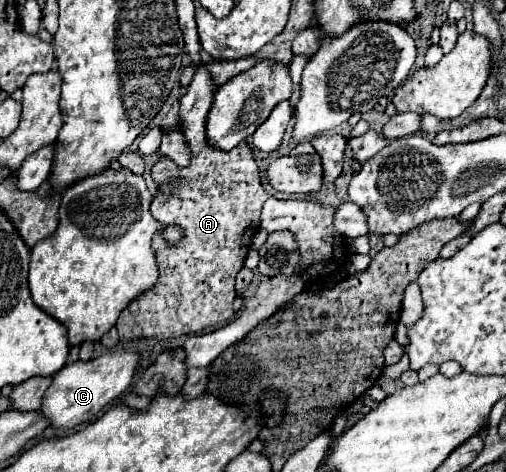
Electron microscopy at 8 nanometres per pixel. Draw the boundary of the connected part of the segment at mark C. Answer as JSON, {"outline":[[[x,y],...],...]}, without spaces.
{"outline":[[[107,351],[105,355],[87,363],[67,363],[59,373],[53,375],[53,381],[43,395],[39,413],[47,417],[53,429],[71,429],[79,423],[91,421],[103,407],[117,401],[117,397],[129,389],[137,361],[139,355],[133,351]]]}

